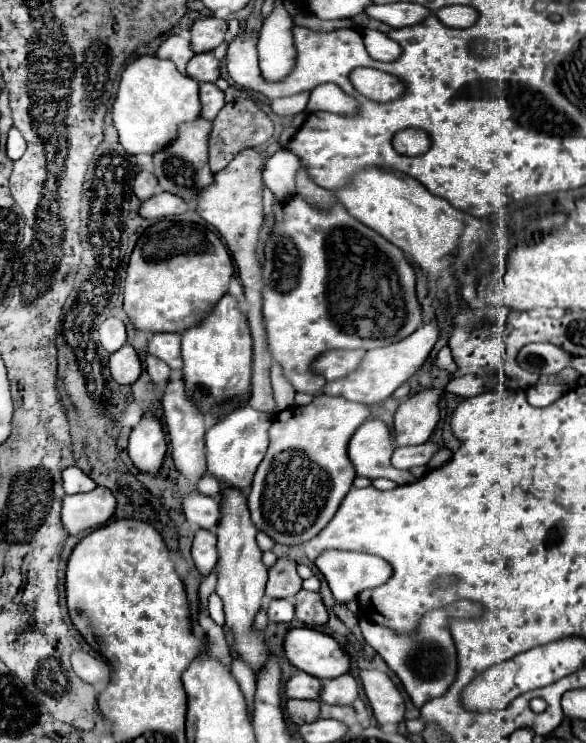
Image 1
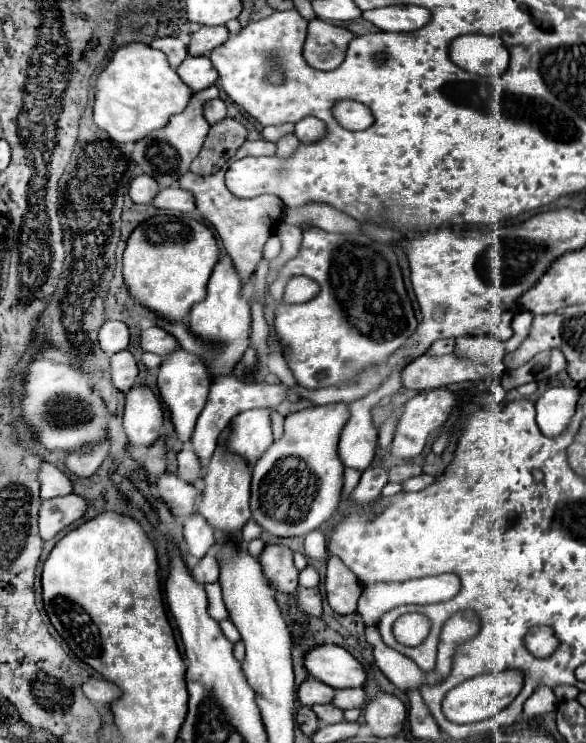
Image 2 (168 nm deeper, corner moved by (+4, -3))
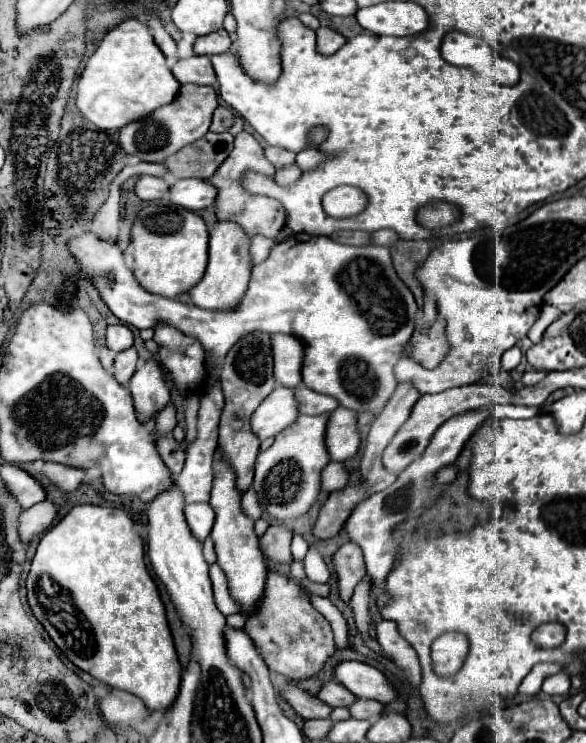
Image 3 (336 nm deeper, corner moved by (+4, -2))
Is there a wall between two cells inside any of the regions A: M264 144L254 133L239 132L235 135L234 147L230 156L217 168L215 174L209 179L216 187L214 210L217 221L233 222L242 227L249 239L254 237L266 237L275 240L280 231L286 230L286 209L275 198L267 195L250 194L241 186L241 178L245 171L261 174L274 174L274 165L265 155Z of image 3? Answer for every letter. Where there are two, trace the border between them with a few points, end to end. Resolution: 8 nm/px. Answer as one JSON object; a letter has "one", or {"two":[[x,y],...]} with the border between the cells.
{"A":"one"}

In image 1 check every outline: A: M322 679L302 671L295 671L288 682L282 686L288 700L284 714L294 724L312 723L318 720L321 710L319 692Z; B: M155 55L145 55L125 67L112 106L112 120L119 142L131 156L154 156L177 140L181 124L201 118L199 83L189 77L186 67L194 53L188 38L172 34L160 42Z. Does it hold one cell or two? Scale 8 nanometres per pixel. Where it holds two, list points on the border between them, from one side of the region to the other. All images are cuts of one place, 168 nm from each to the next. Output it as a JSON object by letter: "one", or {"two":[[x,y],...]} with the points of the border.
{"A":{"two":[[288,699],[303,698],[318,699]]},"B":{"two":[[154,55],[159,58],[169,59],[182,74],[188,76]]}}

